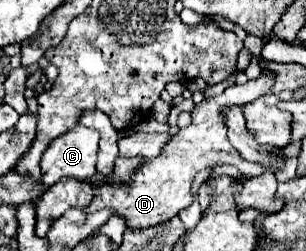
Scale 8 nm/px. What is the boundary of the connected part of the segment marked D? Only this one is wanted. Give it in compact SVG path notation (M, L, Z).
M268 71L266 75L260 75L244 85L230 85L222 95L204 99L202 103L198 103L192 111L192 123L188 127L180 129L156 159L144 161L144 165L132 175L132 179L130 179L132 185L128 191L124 191L122 185L98 187L86 213L94 213L104 207L112 207L114 215L126 217L130 229L146 229L150 225L170 221L172 217L176 217L178 211L192 205L192 183L200 171L212 169L216 165L233 165L249 177L258 177L267 171L268 169L264 166L243 159L240 153L230 145L230 141L226 137L228 127L226 127L224 111L234 105L244 107L246 103L254 101L256 97L268 93L268 89L274 85L274 79L276 79L276 71Z

